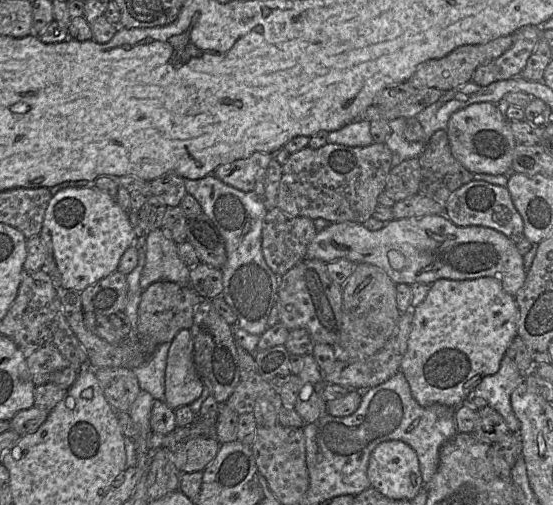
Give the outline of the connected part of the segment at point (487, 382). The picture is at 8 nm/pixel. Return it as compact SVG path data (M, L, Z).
M505 355L499 371L482 378L473 389L503 417L512 433L519 432L520 421L512 409L511 394L525 380L525 375L526 373L520 372L513 360Z

